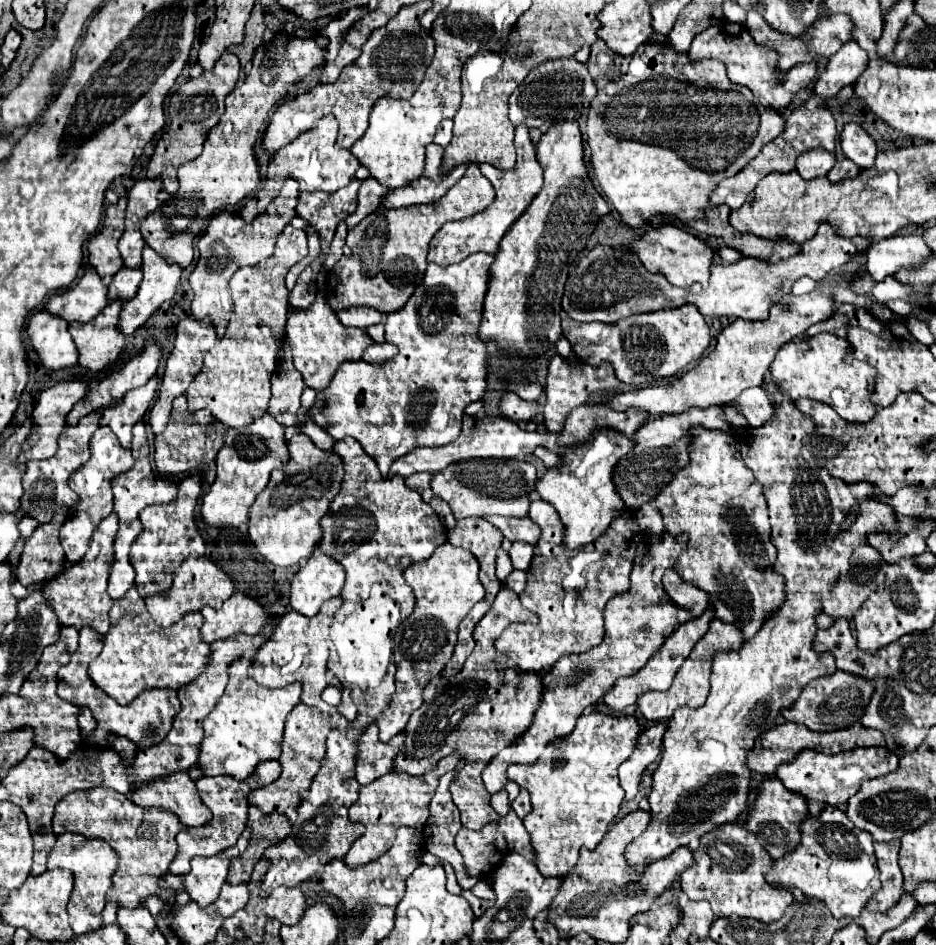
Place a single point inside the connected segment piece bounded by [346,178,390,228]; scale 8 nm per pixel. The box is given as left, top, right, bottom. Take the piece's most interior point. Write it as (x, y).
(371, 193)

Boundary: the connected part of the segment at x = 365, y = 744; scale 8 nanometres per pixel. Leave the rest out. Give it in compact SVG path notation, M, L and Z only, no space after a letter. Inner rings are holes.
M374 726L366 728L358 744L356 780L362 786L366 786L376 778L380 778L382 774L388 774L394 768L396 754L402 752L404 740L406 740L406 732L400 732L390 742L378 742L378 738L374 736Z

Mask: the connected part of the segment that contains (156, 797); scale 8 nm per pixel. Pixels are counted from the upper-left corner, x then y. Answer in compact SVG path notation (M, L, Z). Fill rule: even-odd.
M174 772L168 778L154 778L154 782L134 786L134 790L130 792L130 800L142 808L168 810L176 814L184 826L204 826L206 822L210 822L210 808L206 808L206 804L198 796L196 782L188 776L188 772Z

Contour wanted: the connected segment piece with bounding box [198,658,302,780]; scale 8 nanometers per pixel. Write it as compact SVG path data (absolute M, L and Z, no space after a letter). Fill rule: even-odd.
M238 658L238 662L230 666L230 680L226 690L214 710L204 718L204 740L198 760L204 776L228 774L244 780L254 772L258 762L280 758L284 722L290 710L300 702L302 682L294 682L276 690L258 686L258 682L248 676L250 662L252 658Z

